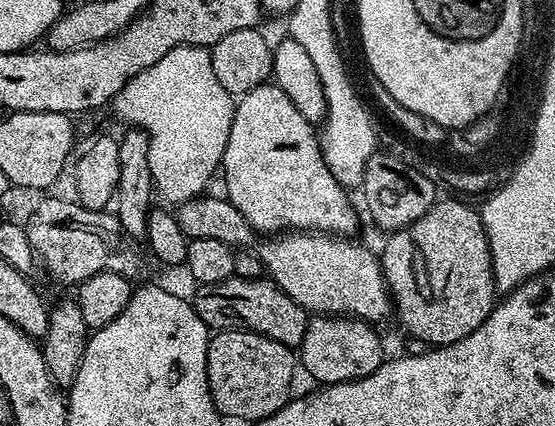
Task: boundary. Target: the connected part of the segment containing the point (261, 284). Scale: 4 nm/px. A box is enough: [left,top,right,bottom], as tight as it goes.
[194,275,308,349]

